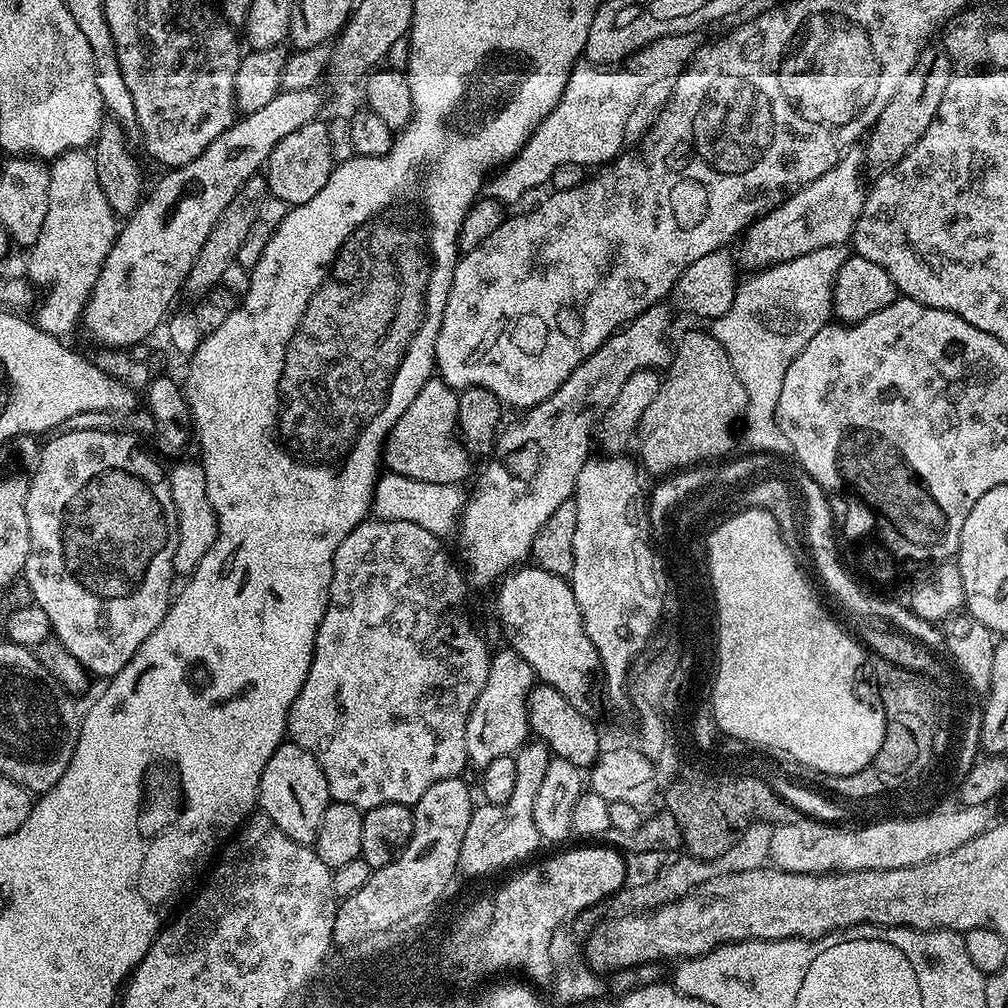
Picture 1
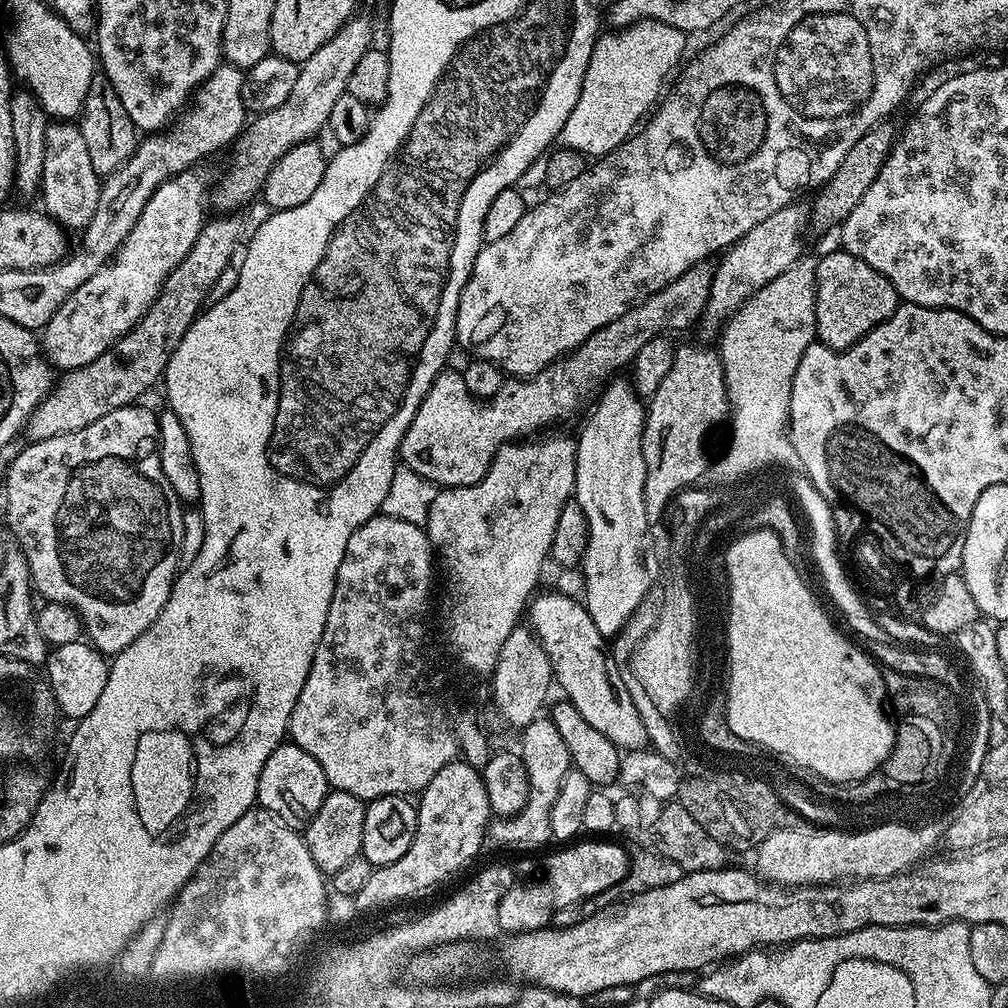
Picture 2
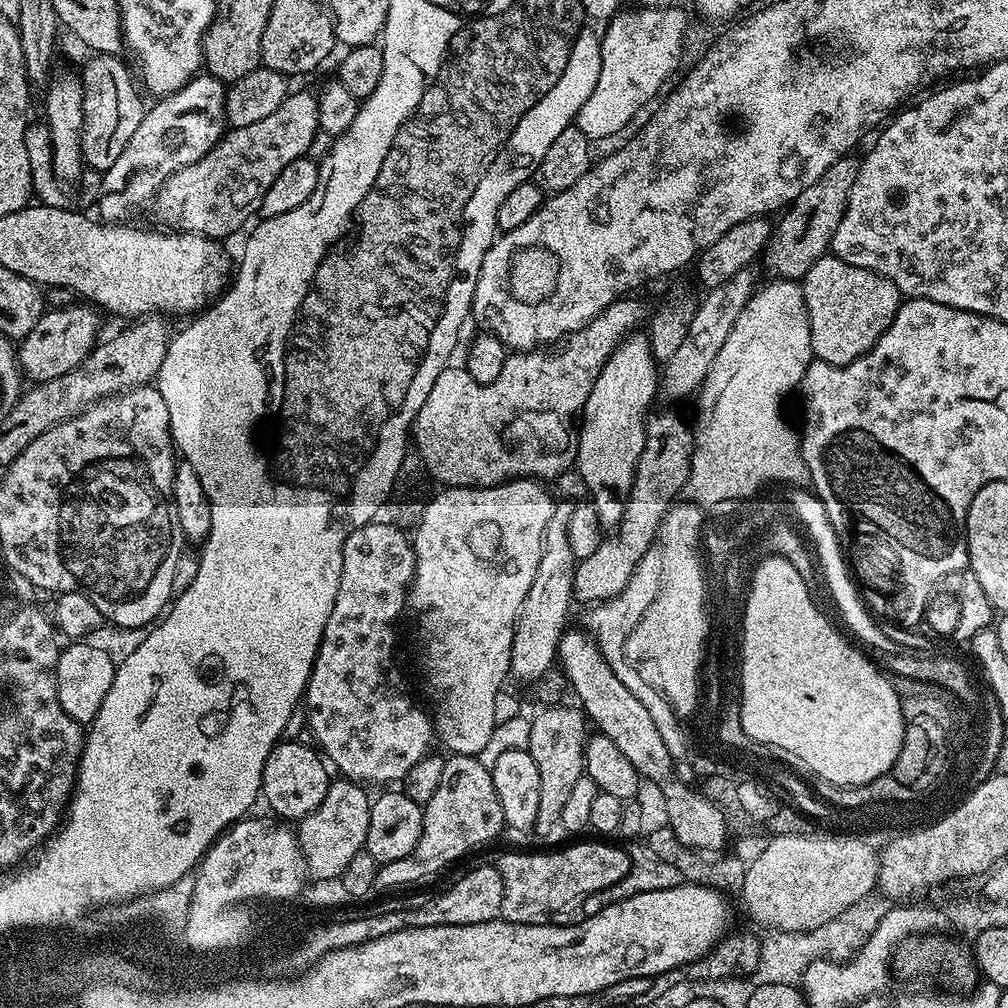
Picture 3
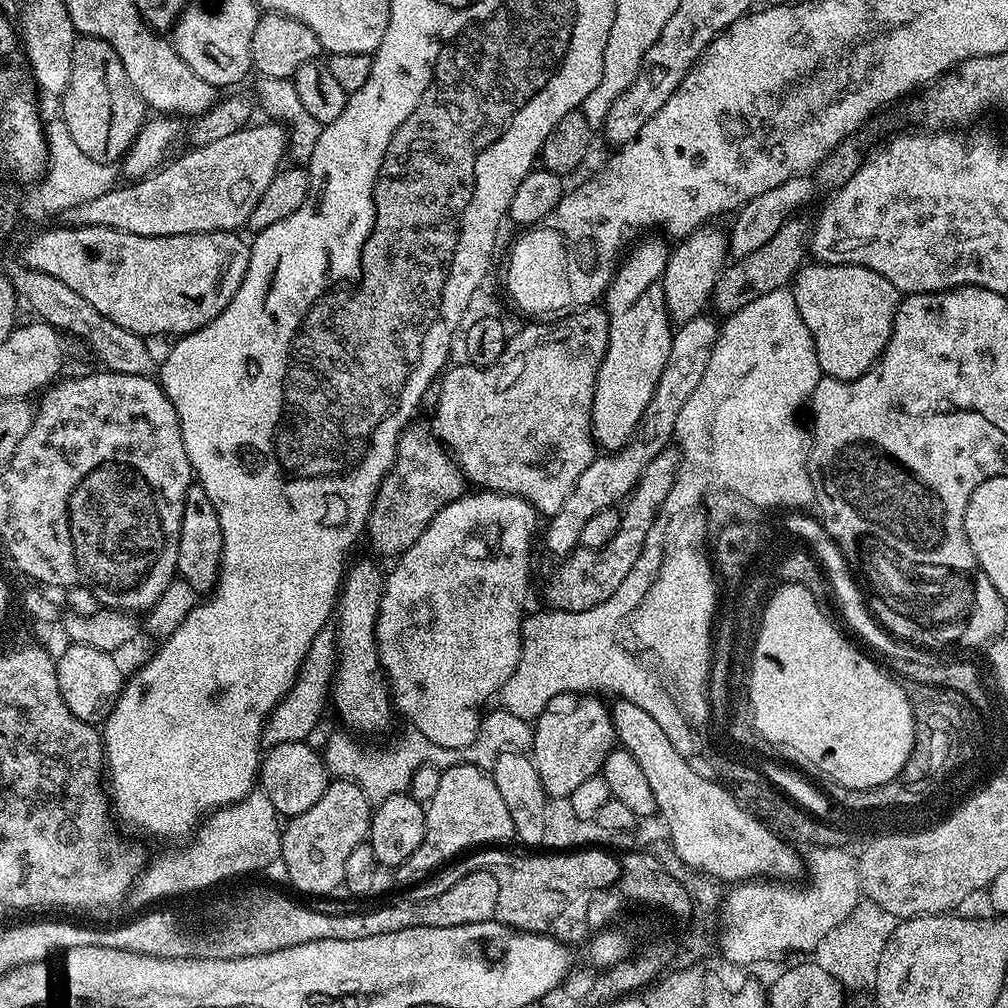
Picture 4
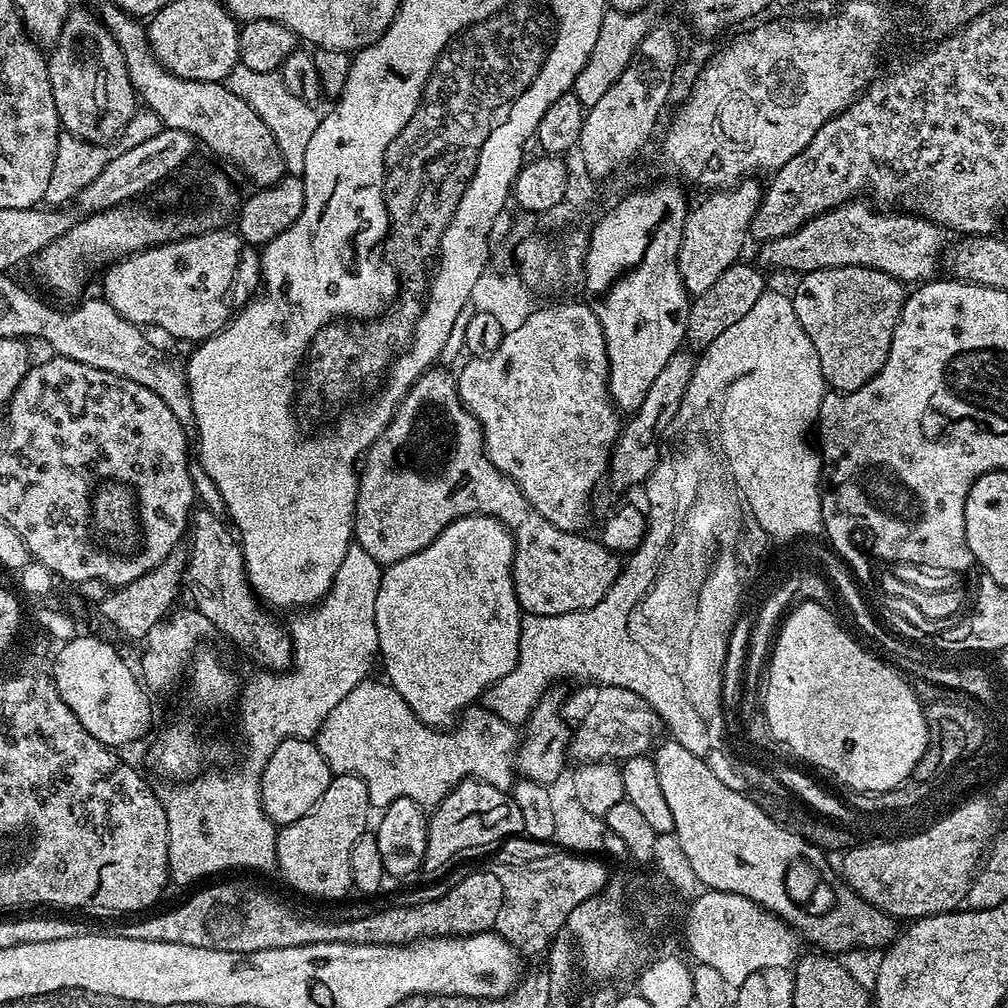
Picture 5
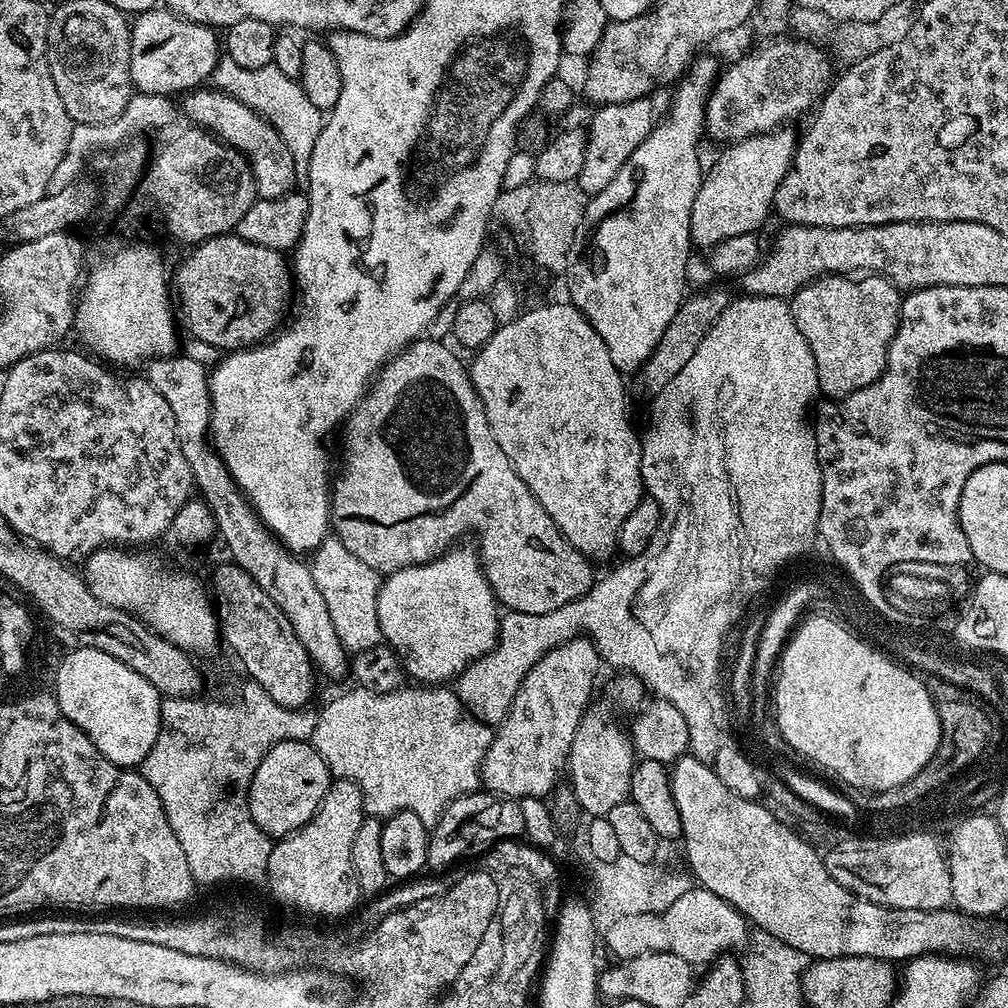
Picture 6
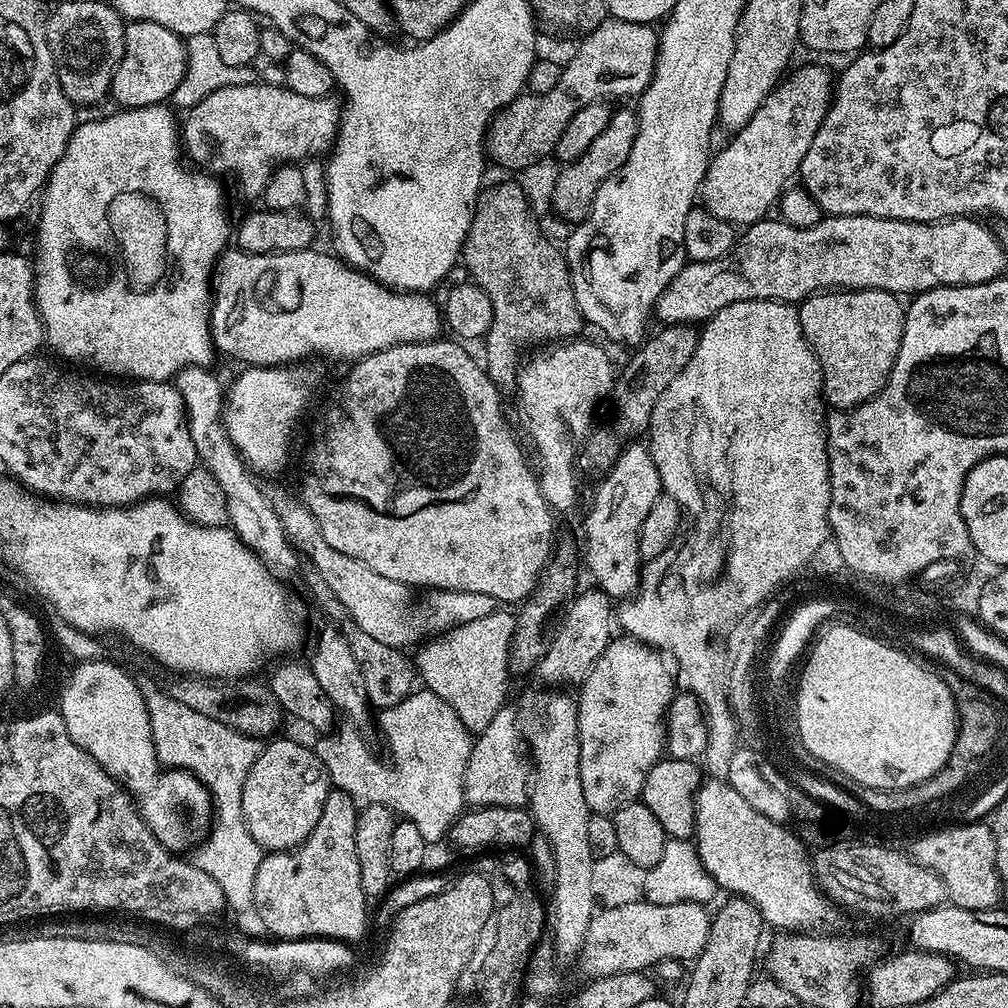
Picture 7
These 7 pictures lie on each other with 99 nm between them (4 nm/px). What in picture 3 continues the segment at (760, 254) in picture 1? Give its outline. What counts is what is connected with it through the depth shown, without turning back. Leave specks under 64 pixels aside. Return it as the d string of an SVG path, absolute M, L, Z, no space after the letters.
M751 267L738 270L728 283L717 288L707 289L704 301L696 304L696 313L690 322L690 330L686 330L686 339L682 346L670 358L662 368L662 375L658 380L658 392L661 397L668 400L684 400L695 397L708 377L710 366L714 366L714 358L718 358L718 350L722 350L730 330L734 330L734 322L738 322L738 314L746 306L754 289L757 287L756 280L752 277Z

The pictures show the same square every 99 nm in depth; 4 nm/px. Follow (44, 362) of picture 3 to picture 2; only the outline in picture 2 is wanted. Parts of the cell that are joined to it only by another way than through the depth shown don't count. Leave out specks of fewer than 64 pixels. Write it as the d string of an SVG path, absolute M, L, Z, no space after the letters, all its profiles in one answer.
M188 168L162 182L115 256L58 306L54 318L42 330L42 352L53 369L71 370L94 362L150 310L168 275L190 254L190 246L194 246L206 222L204 211L210 208L210 187L202 169Z

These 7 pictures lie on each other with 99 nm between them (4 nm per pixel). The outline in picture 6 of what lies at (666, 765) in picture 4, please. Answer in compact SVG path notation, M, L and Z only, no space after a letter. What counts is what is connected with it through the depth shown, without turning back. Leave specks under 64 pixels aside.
M685 754L681 760L671 765L670 775L672 777L674 802L678 806L678 814L682 818L682 830L684 831L682 845L684 844L684 852L688 855L689 866L687 865L687 867L690 869L691 875L698 881L699 887L718 894L718 898L722 898L727 904L739 910L749 925L756 927L757 924L761 933L780 940L786 946L793 947L794 950L805 952L810 958L819 958L821 960L829 960L839 956L865 956L866 958L878 958L889 962L897 962L896 960L907 962L919 956L935 956L937 954L947 954L952 958L977 958L976 956L988 955L990 959L996 960L1003 954L1003 938L1000 936L987 936L984 933L983 926L980 925L983 923L979 919L966 916L959 910L953 910L951 907L939 908L938 910L898 910L897 908L887 908L881 904L875 904L866 898L854 895L851 890L846 886L842 886L832 877L830 870L826 870L824 857L817 849L811 848L801 836L794 834L794 830L790 830L785 824L778 822L778 818L774 818L771 807L765 806L763 808L763 803L747 800L738 794L734 794L734 790L730 790L730 786L726 786L726 782L722 782L722 778L718 778L718 774L713 770L711 763L697 760L691 754Z

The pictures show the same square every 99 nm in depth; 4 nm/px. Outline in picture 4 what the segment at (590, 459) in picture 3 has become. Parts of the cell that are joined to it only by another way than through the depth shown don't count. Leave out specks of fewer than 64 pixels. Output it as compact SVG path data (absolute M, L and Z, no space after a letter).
M642 240L635 245L637 248L632 253L629 251L623 257L622 263L617 267L612 285L602 297L602 307L608 314L608 345L594 386L592 439L601 449L608 452L619 452L626 447L635 434L642 414L654 394L654 386L658 386L658 378L662 378L662 370L666 370L666 358L670 358L674 325L668 319L664 286L661 283L670 250L668 246L664 247L656 240Z

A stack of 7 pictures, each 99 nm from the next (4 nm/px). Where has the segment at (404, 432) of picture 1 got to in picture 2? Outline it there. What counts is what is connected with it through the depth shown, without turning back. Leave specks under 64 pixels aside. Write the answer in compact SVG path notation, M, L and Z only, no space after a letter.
M708 262L690 266L690 270L674 278L670 286L625 308L614 322L590 334L586 342L546 366L537 376L505 379L491 400L477 400L471 396L459 371L439 372L400 443L399 459L403 467L422 474L422 478L441 489L477 484L488 472L492 457L501 444L531 437L544 430L539 428L570 415L579 406L580 399L607 372L616 372L623 364L624 367L631 365L638 350L642 350L650 338L671 333L671 328L688 328L695 320L697 323L704 315L713 271L713 265Z

